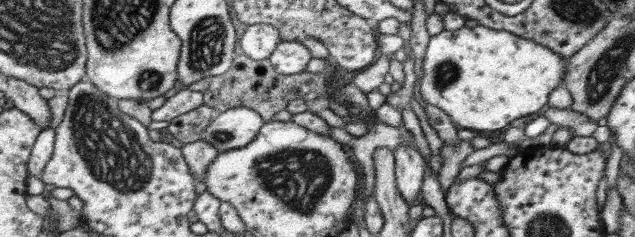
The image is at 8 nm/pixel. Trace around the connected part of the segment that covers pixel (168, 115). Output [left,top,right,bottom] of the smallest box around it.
[152,89,205,123]

